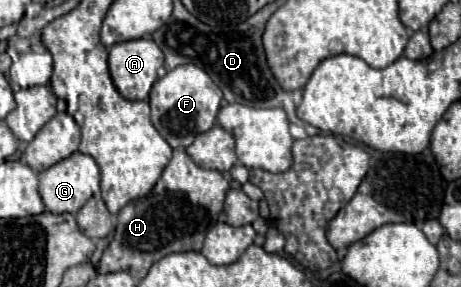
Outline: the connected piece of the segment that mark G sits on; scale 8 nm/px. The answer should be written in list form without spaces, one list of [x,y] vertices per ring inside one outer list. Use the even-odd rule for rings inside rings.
[[[81,152],[71,154],[69,158],[57,162],[55,166],[39,174],[39,194],[43,198],[45,208],[53,214],[77,212],[97,190],[99,190],[99,166],[91,156]]]

